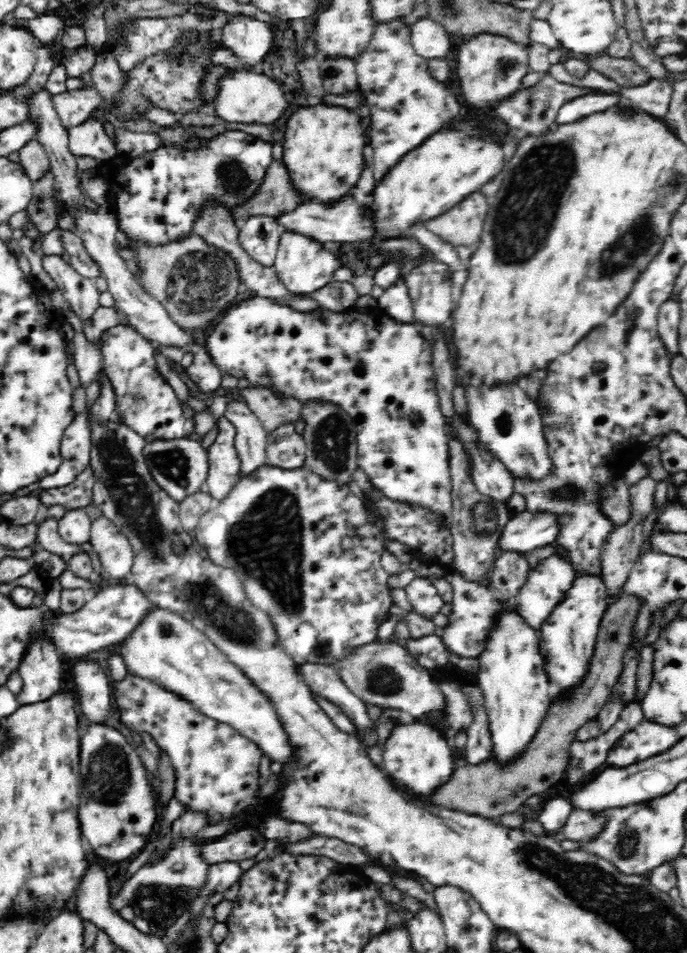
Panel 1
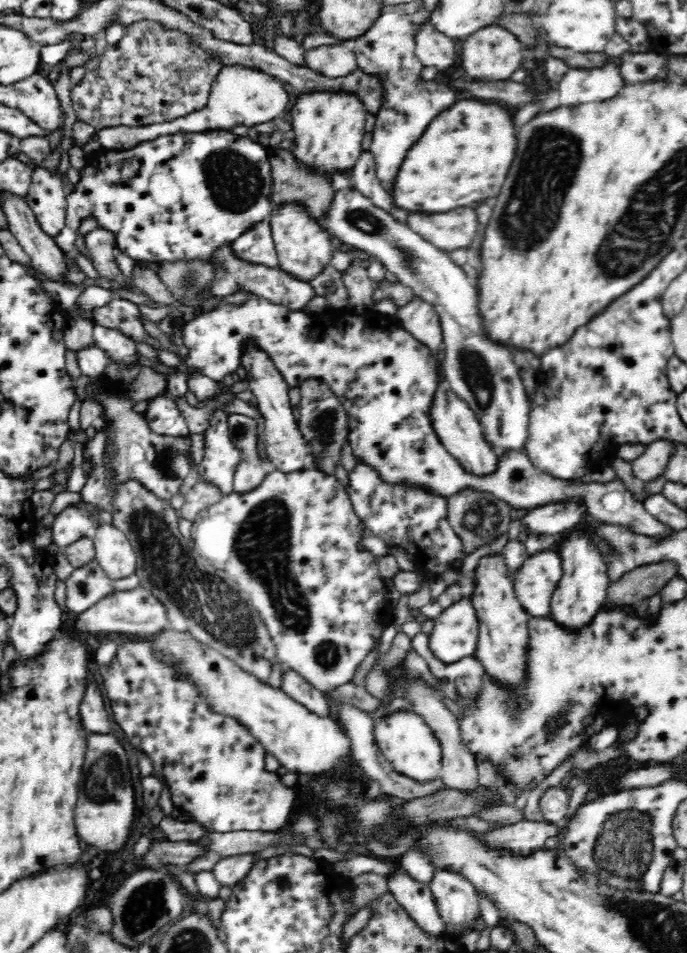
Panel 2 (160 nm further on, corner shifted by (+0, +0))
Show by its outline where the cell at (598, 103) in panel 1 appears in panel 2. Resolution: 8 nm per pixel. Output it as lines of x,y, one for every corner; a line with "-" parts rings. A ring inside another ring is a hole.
615,64
604,68
571,68
558,83
557,106
578,108
612,100
624,88
625,80

